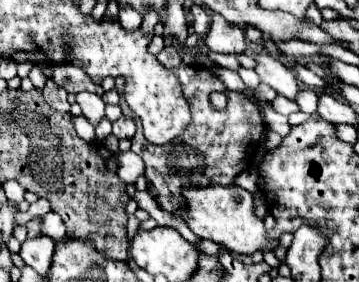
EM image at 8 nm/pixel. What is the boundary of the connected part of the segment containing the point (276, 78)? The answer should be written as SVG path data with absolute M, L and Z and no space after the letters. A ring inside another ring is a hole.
M256 57L256 63L256 73L260 75L260 81L268 83L278 95L284 95L292 101L296 99L298 83L288 67L284 67L276 57Z

